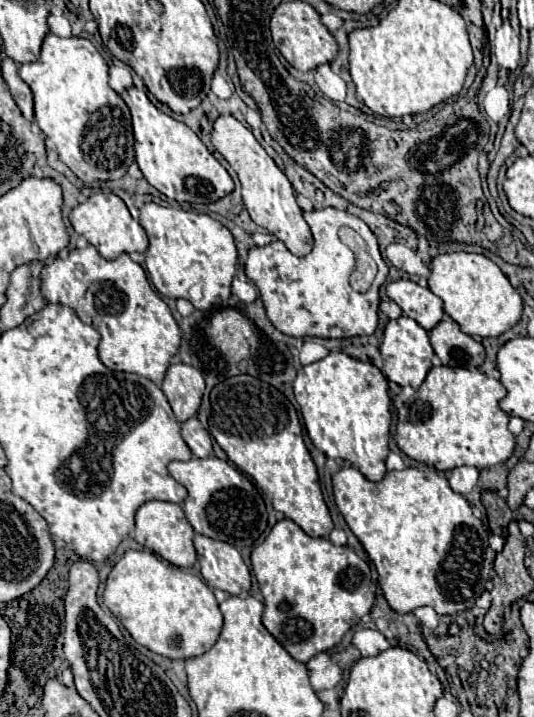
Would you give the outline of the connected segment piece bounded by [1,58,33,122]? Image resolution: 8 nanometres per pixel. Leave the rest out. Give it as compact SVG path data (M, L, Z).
M3 58L3 78L11 90L11 96L15 98L21 114L33 122L33 92L31 88L21 80L19 72L17 72L17 64L11 58Z

